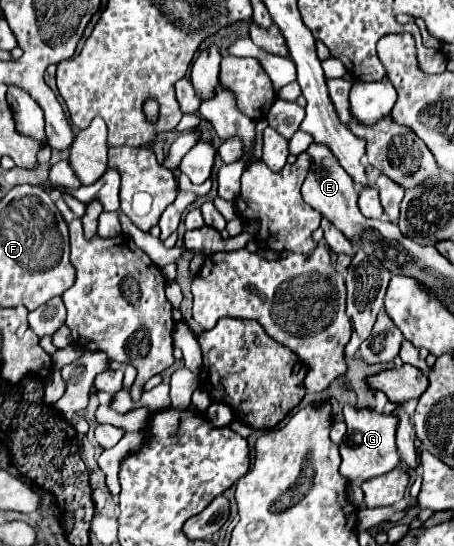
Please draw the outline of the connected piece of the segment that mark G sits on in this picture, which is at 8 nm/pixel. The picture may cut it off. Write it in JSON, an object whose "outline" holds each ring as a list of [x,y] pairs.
{"outline":[[[345,405],[343,413],[347,423],[347,433],[341,441],[341,475],[349,481],[367,481],[395,469],[401,461],[395,443],[399,417],[383,415],[371,409],[357,409],[353,405]]]}

